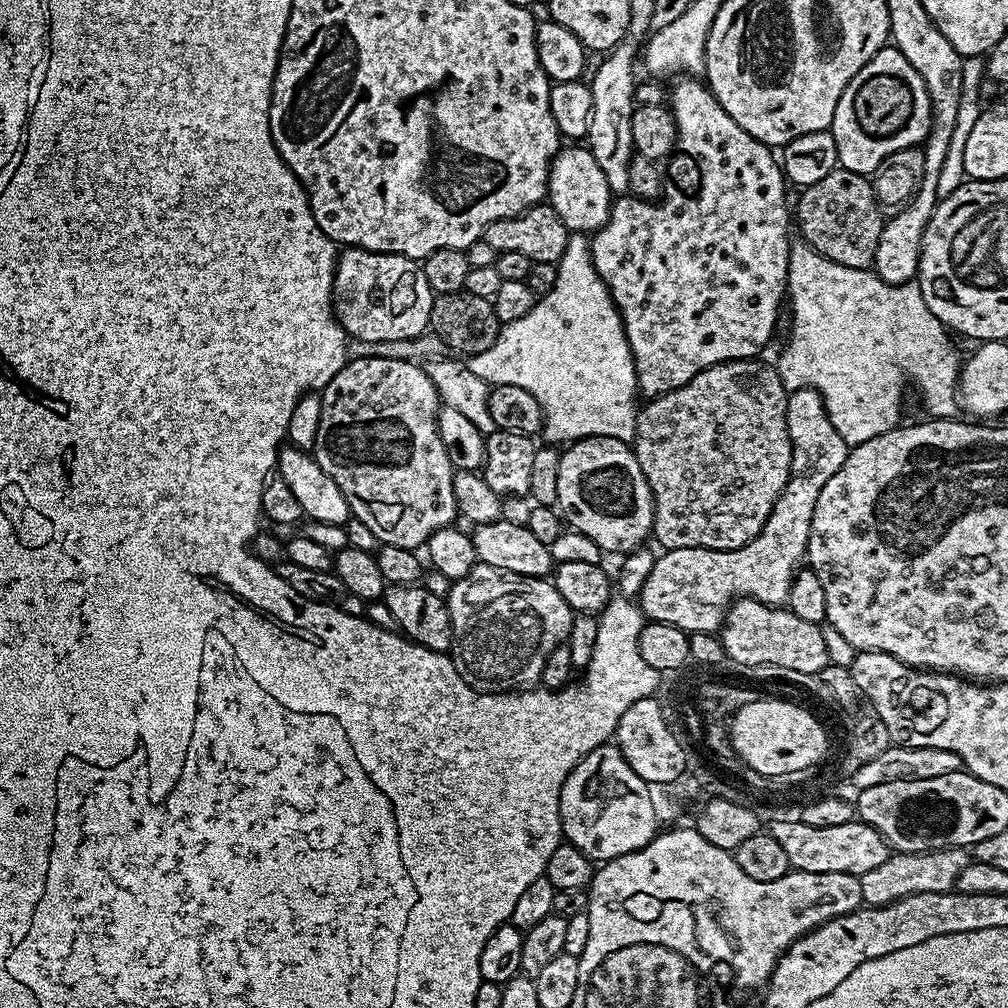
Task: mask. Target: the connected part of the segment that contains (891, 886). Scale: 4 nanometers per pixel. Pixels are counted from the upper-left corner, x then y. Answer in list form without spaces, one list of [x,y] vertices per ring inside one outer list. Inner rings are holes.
[[[943,848],[932,852],[891,853],[882,865],[868,870],[860,876],[864,904],[880,907],[892,904],[902,897],[916,893],[944,893],[951,891],[957,882],[958,874],[972,862],[971,853],[964,848]]]

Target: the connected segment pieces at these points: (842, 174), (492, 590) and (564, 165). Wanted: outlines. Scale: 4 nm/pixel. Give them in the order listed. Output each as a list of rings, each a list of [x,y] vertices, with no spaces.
[[[837,167],[822,182],[814,182],[799,193],[800,201],[794,204],[794,220],[800,223],[803,243],[830,258],[851,268],[872,268],[874,250],[884,229],[885,217],[880,216],[881,205],[872,189],[872,181],[863,172],[851,172]]]
[[[479,562],[464,577],[453,579],[446,603],[452,661],[464,681],[479,692],[533,687],[539,681],[546,658],[567,641],[574,615],[551,579],[514,574]]]
[[[561,147],[552,158],[548,167],[547,203],[551,204],[558,218],[572,234],[592,234],[608,220],[608,211],[612,209],[614,193],[607,186],[606,175],[602,172],[587,147]]]

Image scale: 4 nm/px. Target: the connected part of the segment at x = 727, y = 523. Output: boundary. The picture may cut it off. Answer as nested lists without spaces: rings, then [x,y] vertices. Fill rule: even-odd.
[[[763,359],[731,360],[704,368],[686,386],[678,390],[670,390],[661,396],[653,396],[648,404],[639,409],[636,417],[636,439],[634,451],[636,461],[646,478],[646,482],[652,491],[652,531],[651,535],[661,545],[661,549],[670,548],[709,548],[715,552],[725,552],[731,548],[743,548],[751,542],[758,533],[760,527],[771,514],[774,502],[782,494],[782,490],[788,481],[788,475],[792,469],[792,443],[786,426],[786,406],[788,405],[788,392],[784,387],[782,378],[778,375],[771,363],[763,364]]]

